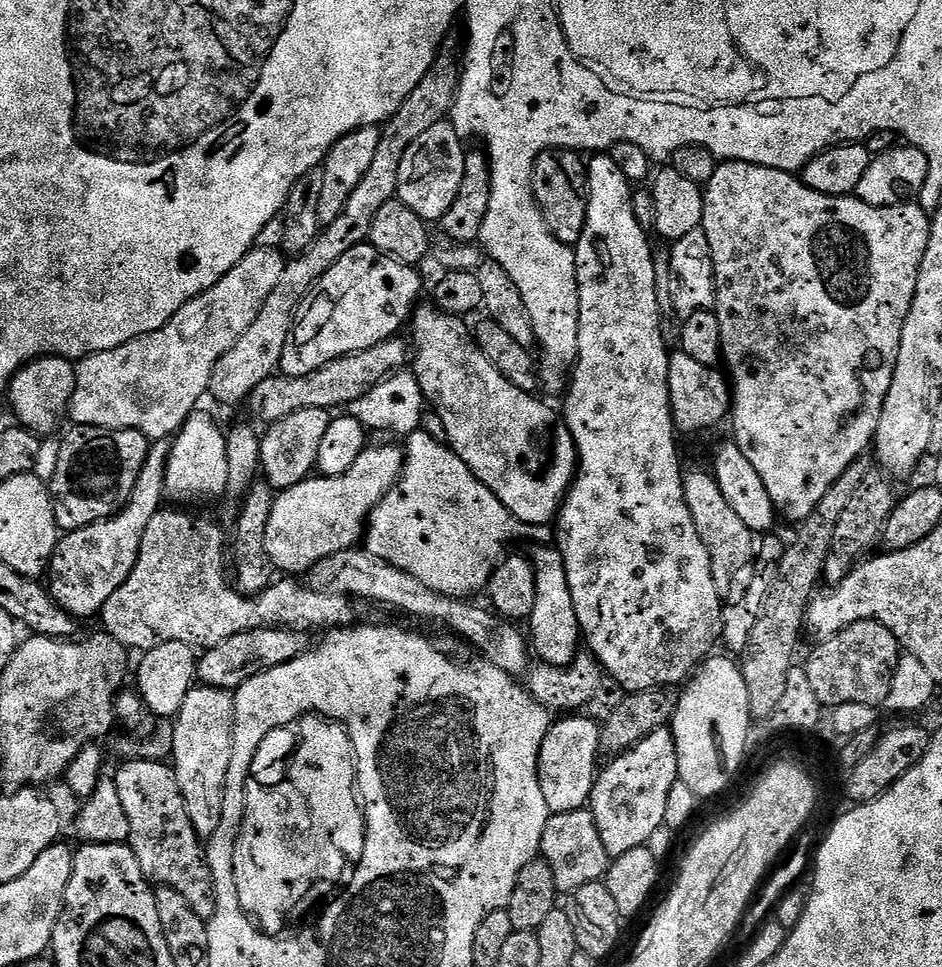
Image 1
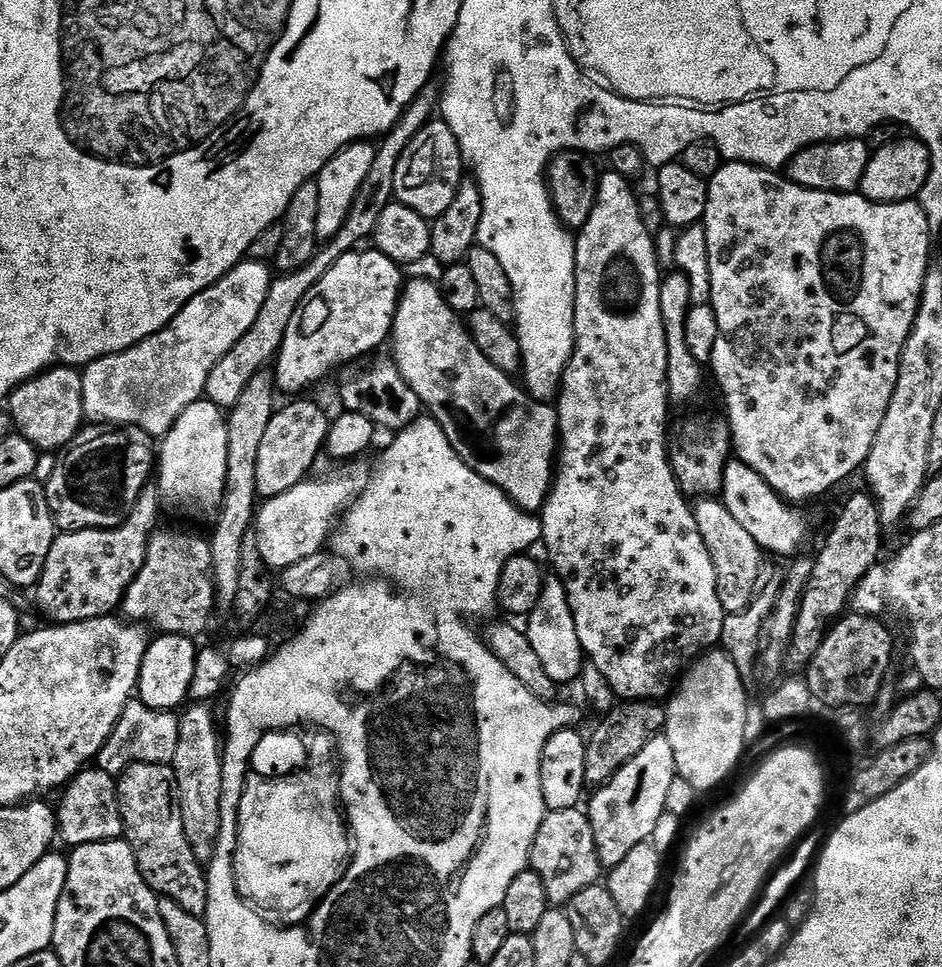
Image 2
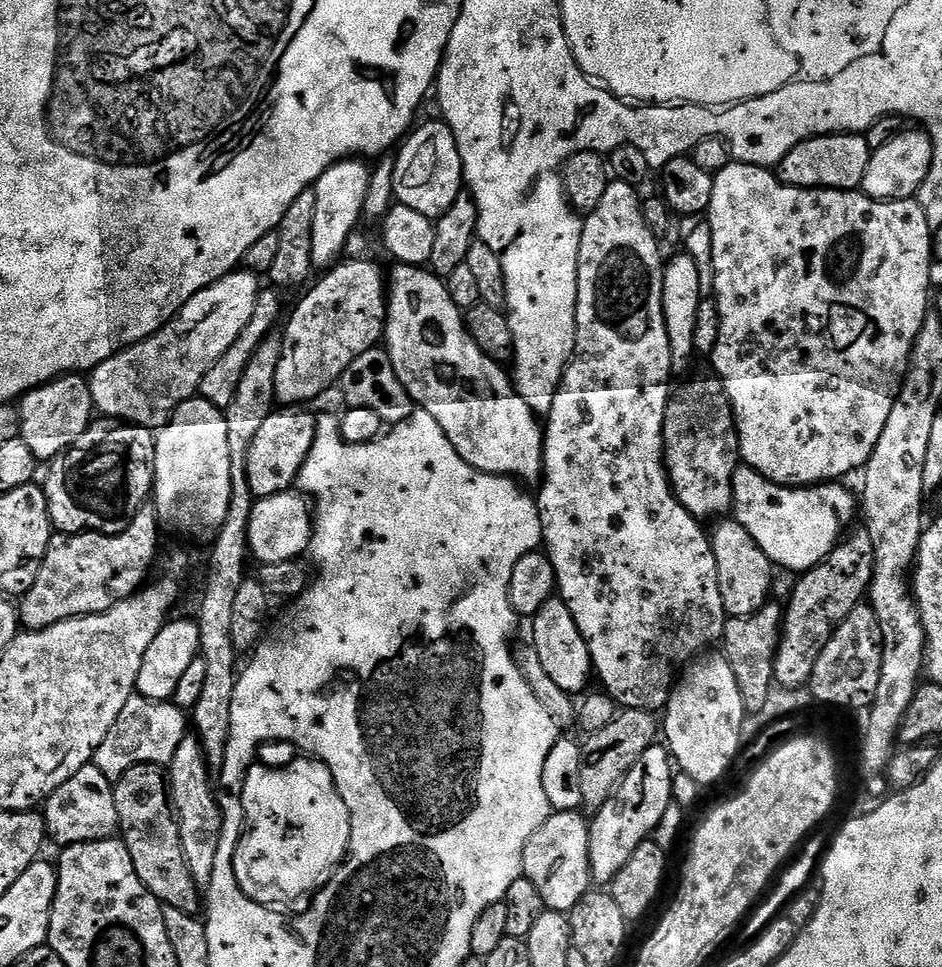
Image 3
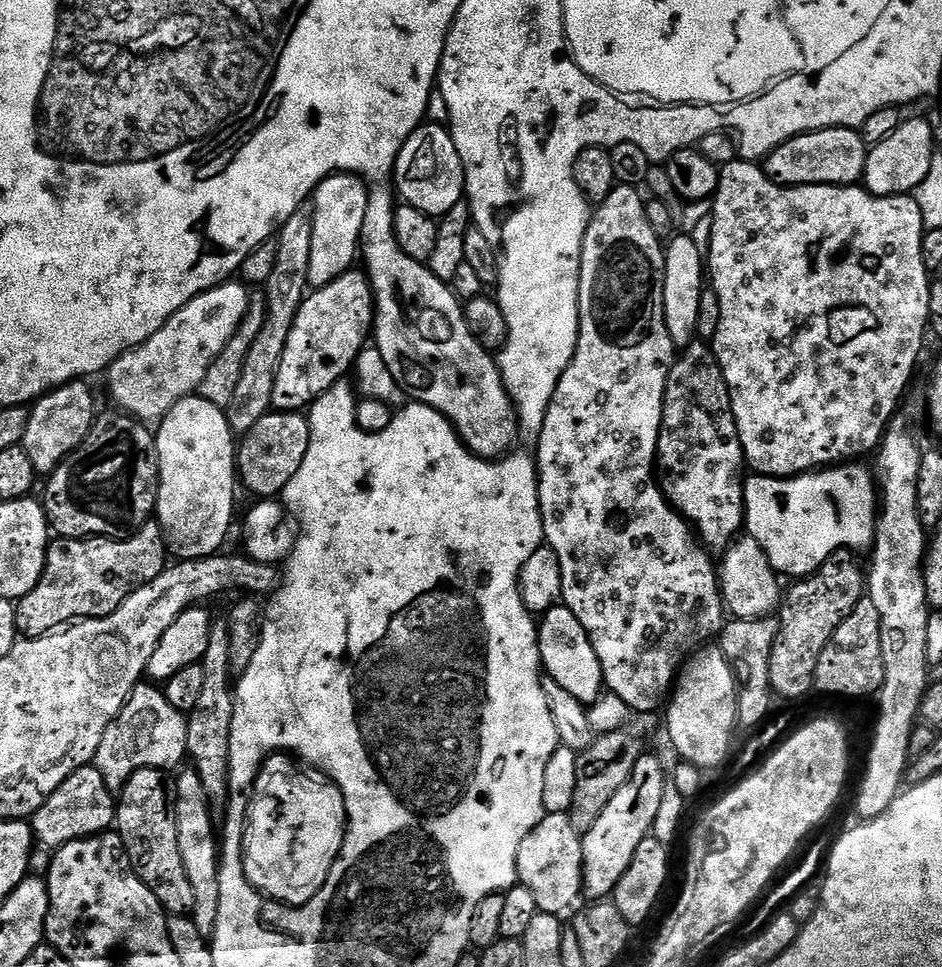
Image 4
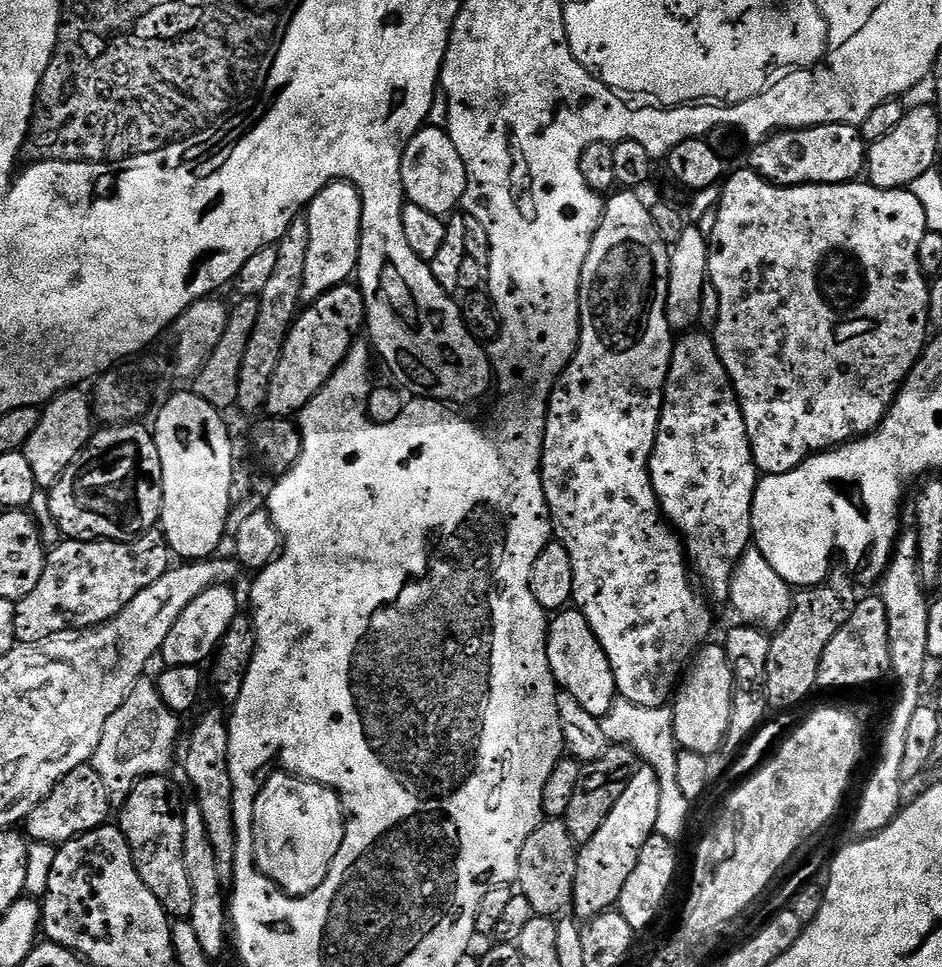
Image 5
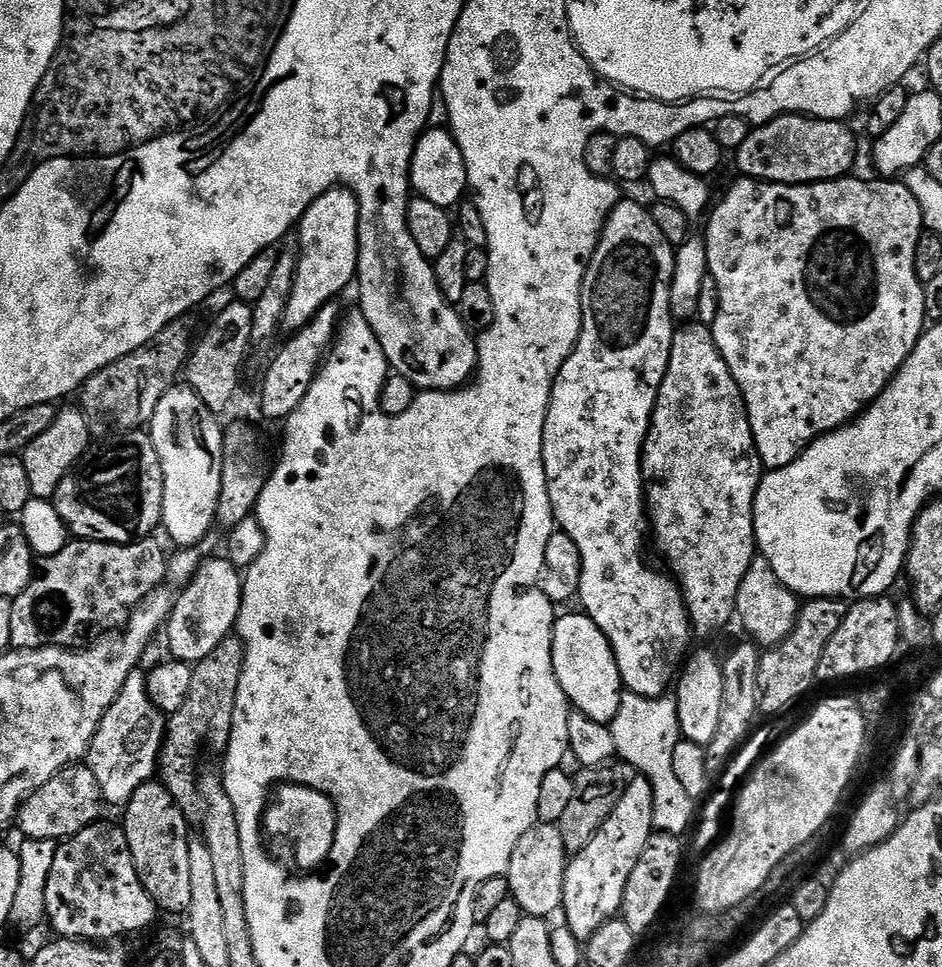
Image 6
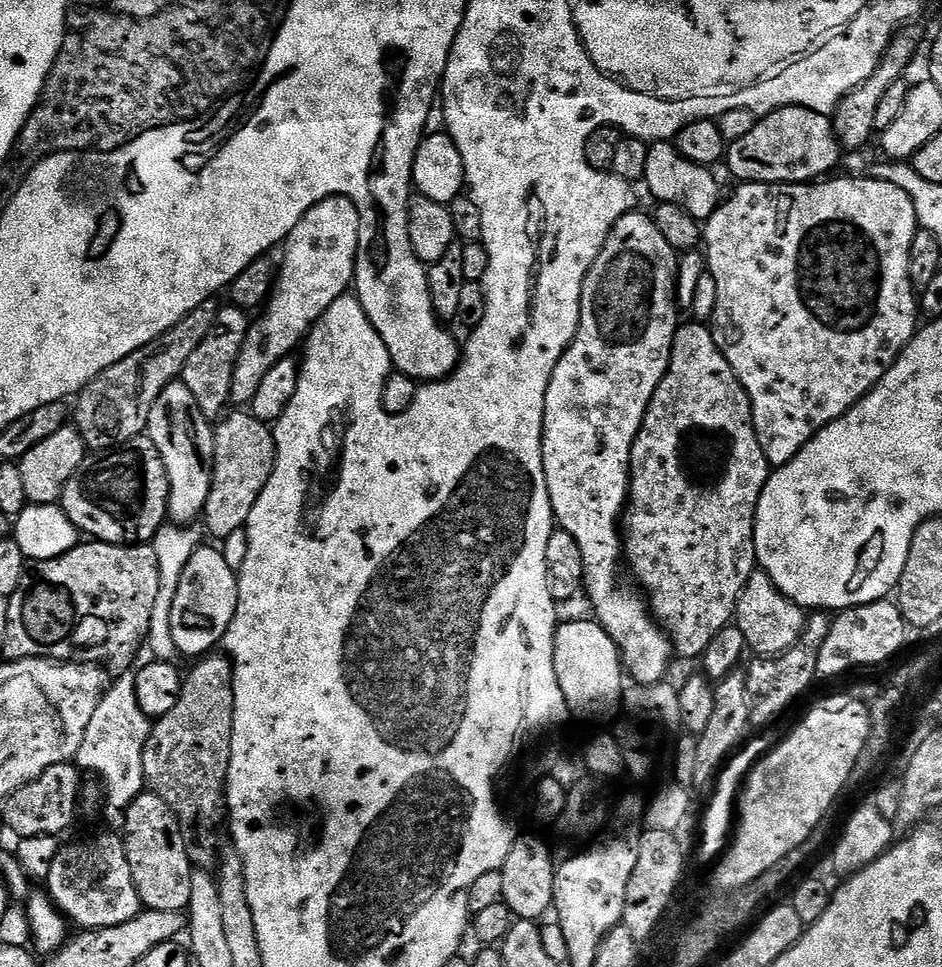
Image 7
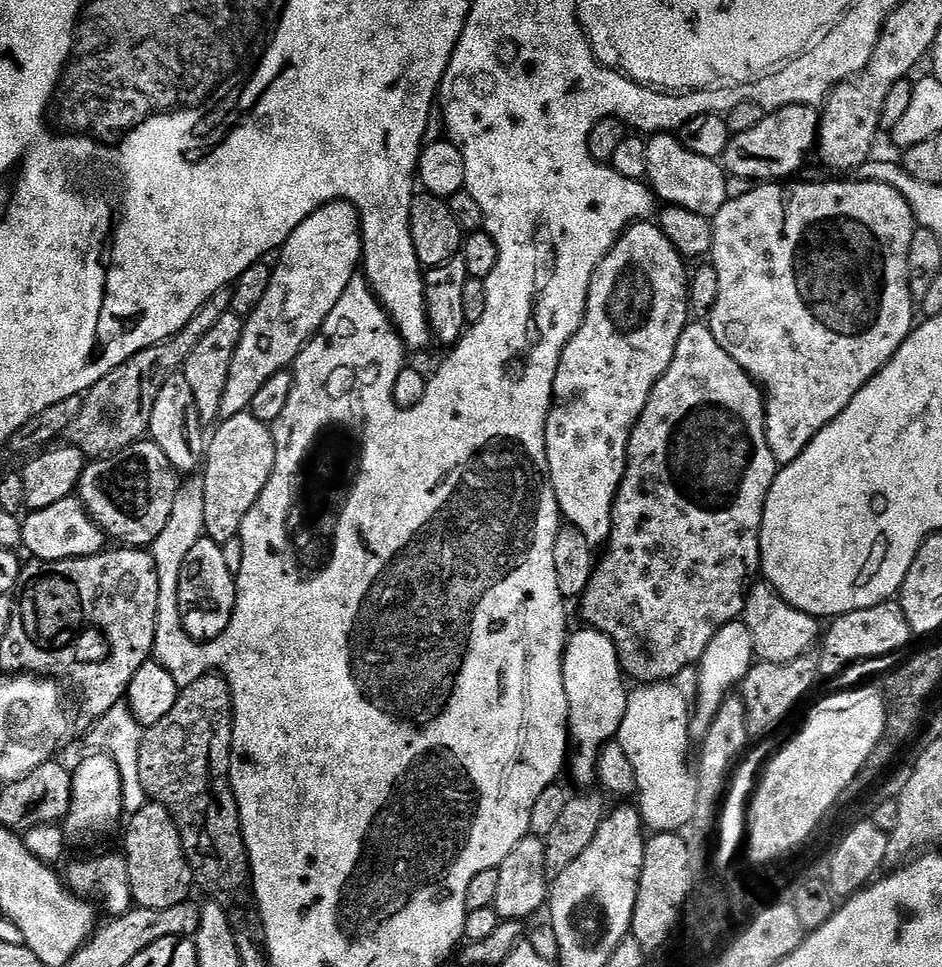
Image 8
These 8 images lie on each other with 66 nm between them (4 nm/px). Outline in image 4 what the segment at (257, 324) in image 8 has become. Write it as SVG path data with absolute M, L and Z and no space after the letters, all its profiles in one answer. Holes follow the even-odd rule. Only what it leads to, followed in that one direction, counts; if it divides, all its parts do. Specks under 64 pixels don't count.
M333 174L316 187L314 193L314 242L310 246L308 283L313 289L324 288L334 278L349 271L358 260L362 222L368 209L368 189L359 176Z

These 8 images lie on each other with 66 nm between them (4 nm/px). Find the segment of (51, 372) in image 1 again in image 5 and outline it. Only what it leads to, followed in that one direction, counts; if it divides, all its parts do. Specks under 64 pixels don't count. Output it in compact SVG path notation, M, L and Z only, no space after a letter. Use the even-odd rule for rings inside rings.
M80 390L60 392L43 405L40 421L34 434L23 446L26 459L30 461L30 474L34 474L37 489L50 490L66 474L66 466L82 454L94 431L94 413L91 399Z

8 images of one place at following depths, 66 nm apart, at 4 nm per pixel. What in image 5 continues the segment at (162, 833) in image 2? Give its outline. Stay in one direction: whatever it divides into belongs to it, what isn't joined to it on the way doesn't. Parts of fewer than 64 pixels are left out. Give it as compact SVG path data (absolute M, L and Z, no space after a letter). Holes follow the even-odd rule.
M164 774L142 776L118 808L118 827L130 846L136 873L142 882L146 882L146 890L158 898L169 917L188 918L194 910L194 894L190 890L190 874L182 854L182 799L168 778Z

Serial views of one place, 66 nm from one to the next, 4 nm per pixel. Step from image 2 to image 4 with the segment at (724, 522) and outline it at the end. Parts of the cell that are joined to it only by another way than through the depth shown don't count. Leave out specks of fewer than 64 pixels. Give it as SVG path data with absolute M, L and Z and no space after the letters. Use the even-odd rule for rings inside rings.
M744 534L733 540L722 559L724 561L718 564L718 579L720 594L724 598L729 617L737 620L762 620L779 609L782 603L781 577L754 537Z

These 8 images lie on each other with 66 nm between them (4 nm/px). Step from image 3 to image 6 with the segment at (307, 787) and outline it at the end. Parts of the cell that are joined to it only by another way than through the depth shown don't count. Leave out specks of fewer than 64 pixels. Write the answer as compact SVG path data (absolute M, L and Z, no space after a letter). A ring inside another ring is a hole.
M285 784L275 789L264 809L262 831L271 843L273 840L276 844L285 844L292 851L292 860L301 868L301 873L312 874L327 865L328 855L336 841L336 808L332 799L318 790L304 788L300 784Z

